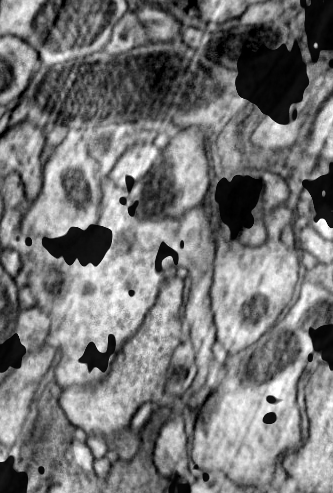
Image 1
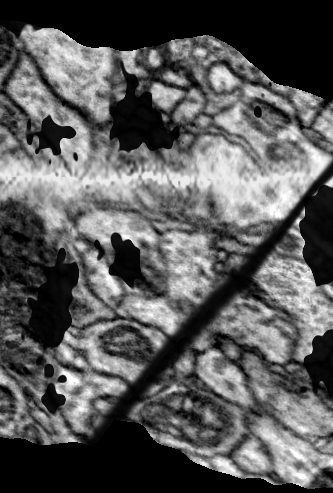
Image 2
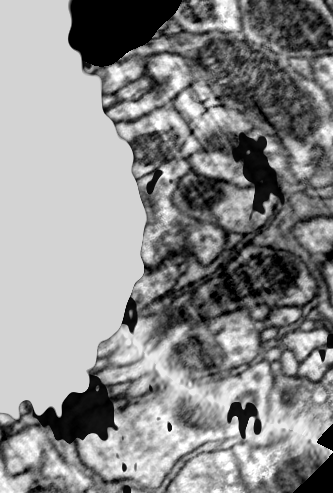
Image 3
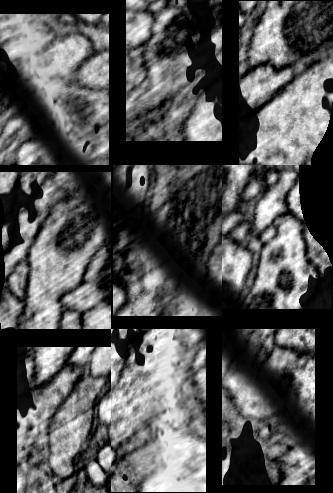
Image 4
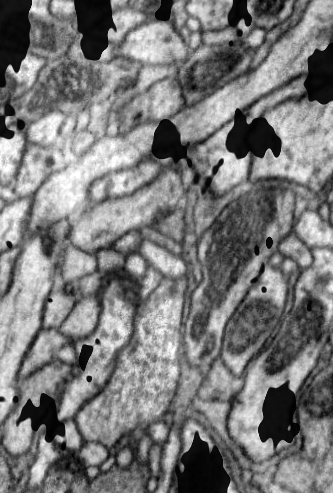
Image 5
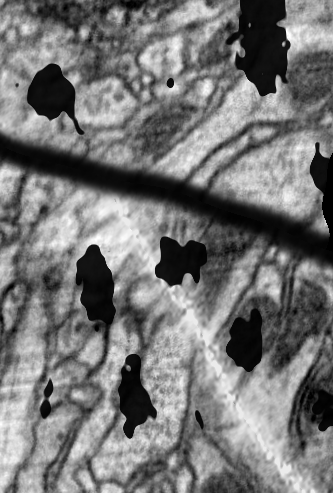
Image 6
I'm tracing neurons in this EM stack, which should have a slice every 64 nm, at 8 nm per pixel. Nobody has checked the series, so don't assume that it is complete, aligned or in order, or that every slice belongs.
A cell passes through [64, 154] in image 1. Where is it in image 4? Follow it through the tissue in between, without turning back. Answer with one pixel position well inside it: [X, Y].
[71, 237]

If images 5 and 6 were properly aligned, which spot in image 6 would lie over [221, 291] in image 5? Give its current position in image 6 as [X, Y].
[215, 295]

